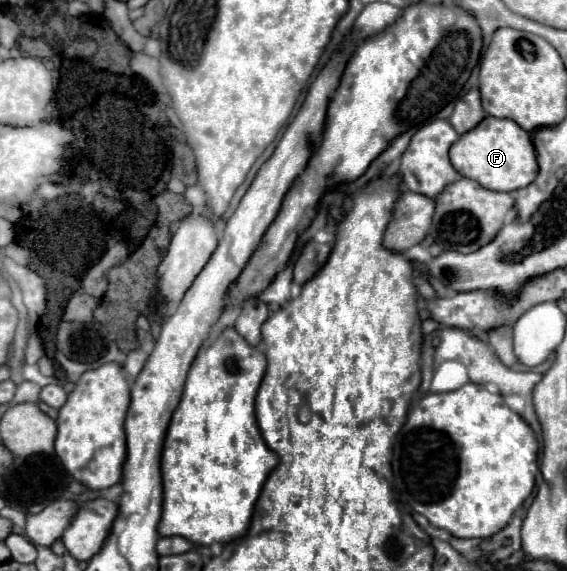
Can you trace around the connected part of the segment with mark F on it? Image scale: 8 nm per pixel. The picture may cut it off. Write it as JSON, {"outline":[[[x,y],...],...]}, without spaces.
{"outline":[[[486,116],[474,130],[462,134],[450,148],[450,160],[462,176],[496,192],[526,188],[538,176],[538,162],[530,134],[514,124],[514,120],[498,120],[494,116]]]}

